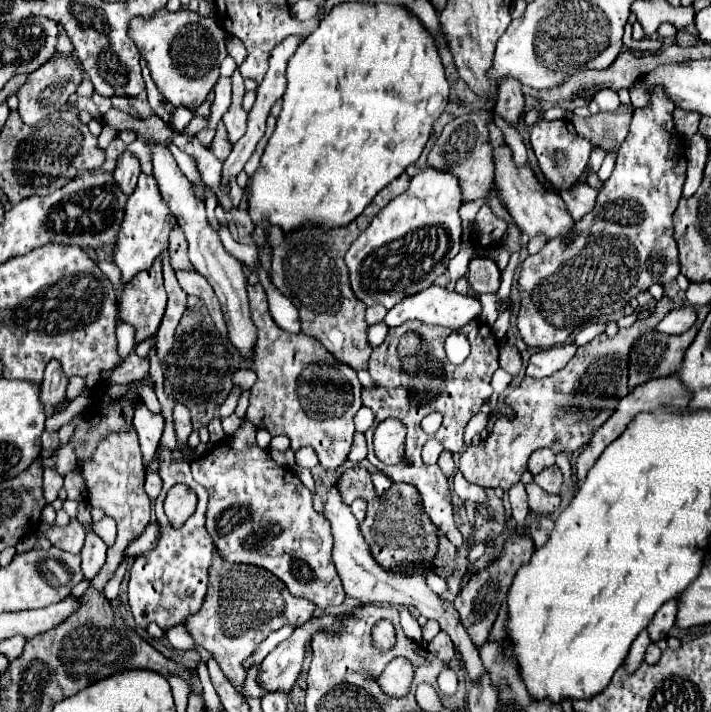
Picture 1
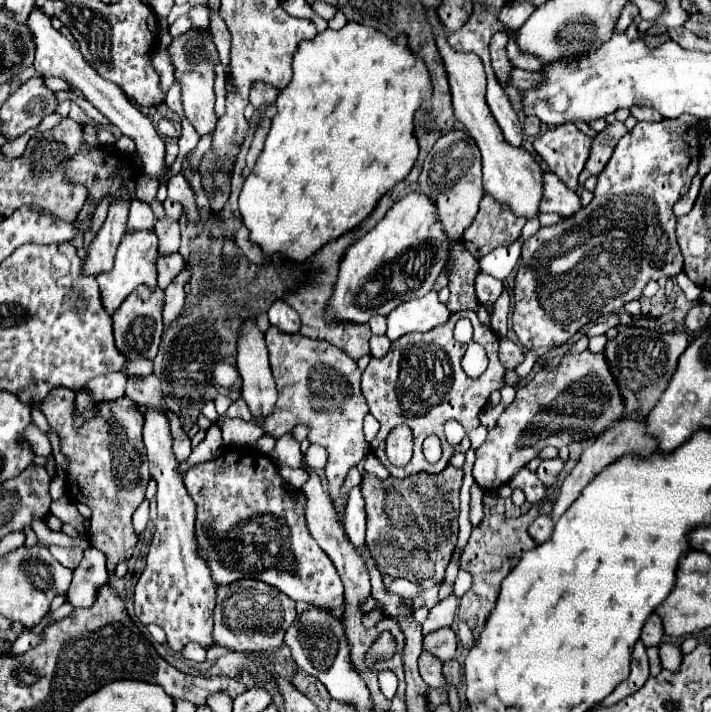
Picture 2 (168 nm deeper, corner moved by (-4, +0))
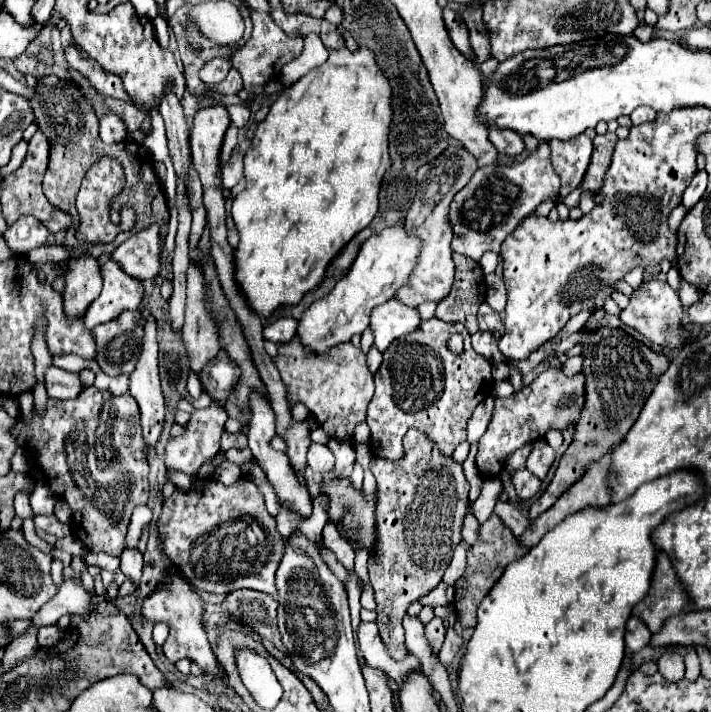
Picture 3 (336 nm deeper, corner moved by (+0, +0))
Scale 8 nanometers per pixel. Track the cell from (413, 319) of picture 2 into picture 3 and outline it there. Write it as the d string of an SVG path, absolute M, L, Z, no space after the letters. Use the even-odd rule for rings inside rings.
M387 300L385 304L377 306L375 312L371 312L371 330L375 334L375 346L385 352L389 344L403 336L411 334L415 328L419 328L421 316L415 306L399 304L399 300Z

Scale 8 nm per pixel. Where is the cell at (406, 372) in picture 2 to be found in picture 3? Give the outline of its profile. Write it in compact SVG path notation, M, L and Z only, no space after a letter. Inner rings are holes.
M431 318L431 320L425 320L415 332L395 340L395 344L391 344L387 348L387 352L383 354L383 364L381 364L379 372L375 374L375 394L373 394L369 410L367 410L367 424L371 428L369 446L371 446L373 454L383 460L399 462L405 456L401 440L407 434L407 430L415 428L415 430L427 434L437 444L437 448L443 450L445 456L451 456L451 452L463 440L467 440L467 420L471 418L473 410L477 408L477 404L481 404L491 394L491 386L493 386L491 372L493 372L491 360L487 360L485 356L477 354L471 348L471 336L469 336L467 328L459 322L449 324L449 322ZM455 332L463 334L463 340L465 340L465 348L461 354L453 354L447 348L447 340Z

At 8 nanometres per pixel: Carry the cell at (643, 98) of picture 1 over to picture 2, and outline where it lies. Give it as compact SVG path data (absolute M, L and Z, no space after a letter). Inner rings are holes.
M633 108L631 116L635 116L637 120L651 120L651 122L663 120L663 116L659 116L659 112L655 112L651 108Z

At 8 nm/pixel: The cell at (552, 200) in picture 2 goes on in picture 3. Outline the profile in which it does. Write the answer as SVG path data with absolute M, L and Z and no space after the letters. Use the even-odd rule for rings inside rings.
M541 144L531 156L511 166L487 166L479 168L469 184L451 202L453 224L453 252L459 252L471 260L481 260L487 250L499 252L503 240L535 212L535 208L551 198L559 196L559 176L549 162L549 146Z

